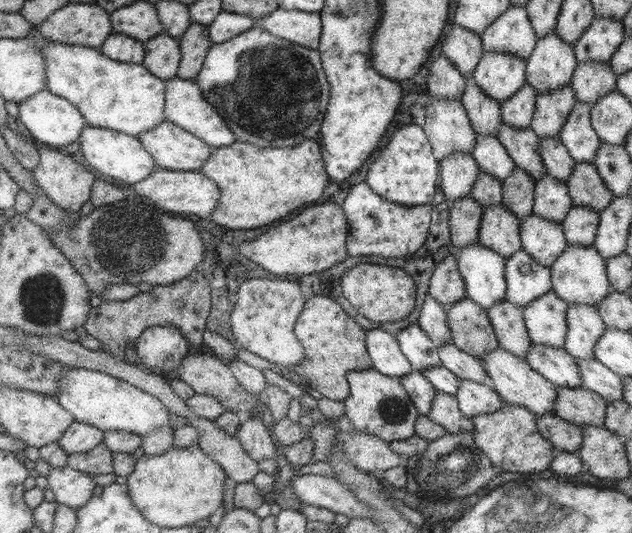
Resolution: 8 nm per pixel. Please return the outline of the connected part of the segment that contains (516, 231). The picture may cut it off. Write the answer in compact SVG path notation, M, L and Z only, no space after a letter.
M503 202L488 205L479 225L479 243L507 260L514 252L522 250L520 223Z

